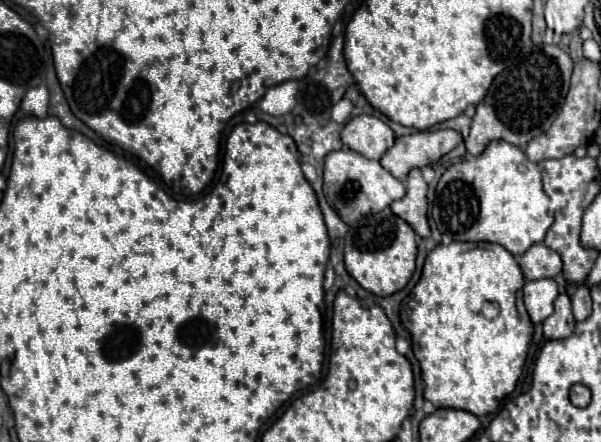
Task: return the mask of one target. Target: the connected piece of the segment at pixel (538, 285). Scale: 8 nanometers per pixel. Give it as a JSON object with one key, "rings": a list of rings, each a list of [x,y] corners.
{"rings":[[[532,280],[524,284],[524,304],[534,324],[544,322],[552,314],[552,302],[558,296],[556,280]]]}

